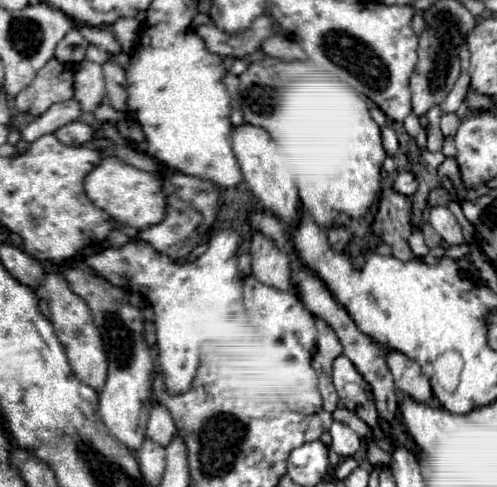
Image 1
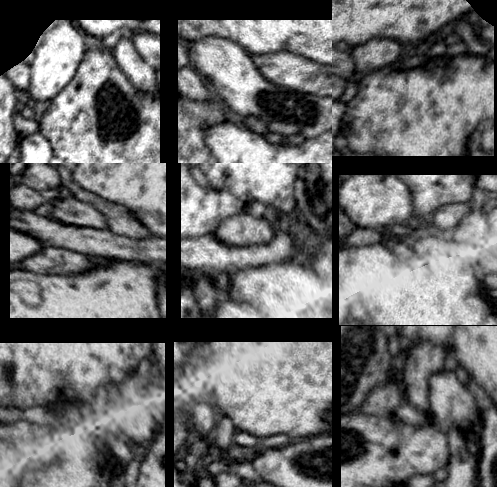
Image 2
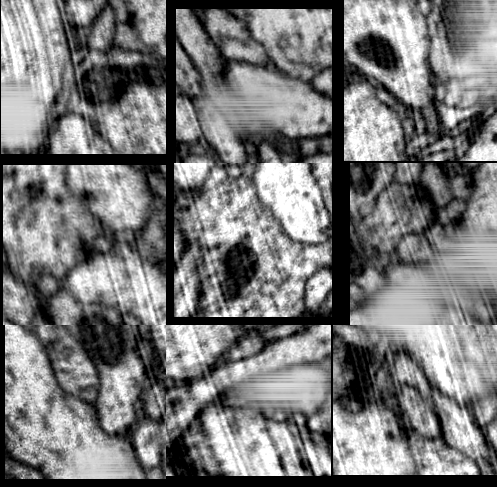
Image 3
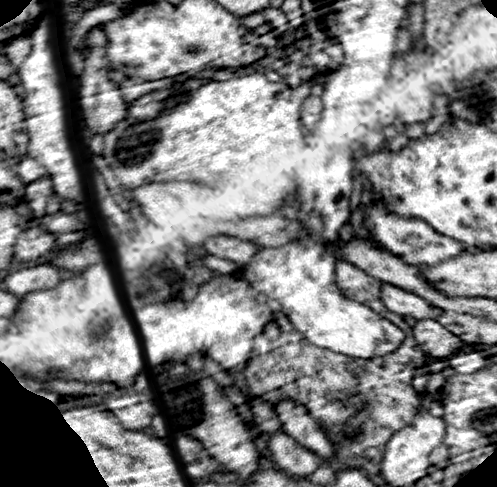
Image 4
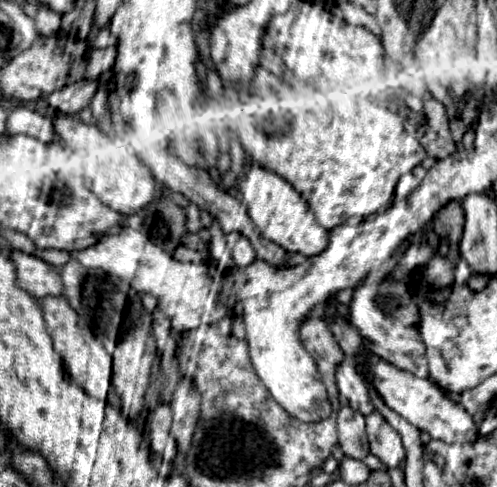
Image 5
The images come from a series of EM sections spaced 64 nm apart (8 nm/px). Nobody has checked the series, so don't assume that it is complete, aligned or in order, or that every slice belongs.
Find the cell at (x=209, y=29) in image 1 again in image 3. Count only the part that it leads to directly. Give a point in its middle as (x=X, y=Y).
(x=80, y=11)

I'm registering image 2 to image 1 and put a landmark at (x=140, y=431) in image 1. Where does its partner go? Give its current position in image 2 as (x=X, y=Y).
(x=194, y=58)

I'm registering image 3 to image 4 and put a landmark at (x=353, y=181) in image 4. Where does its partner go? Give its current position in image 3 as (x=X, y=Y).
(x=195, y=425)

